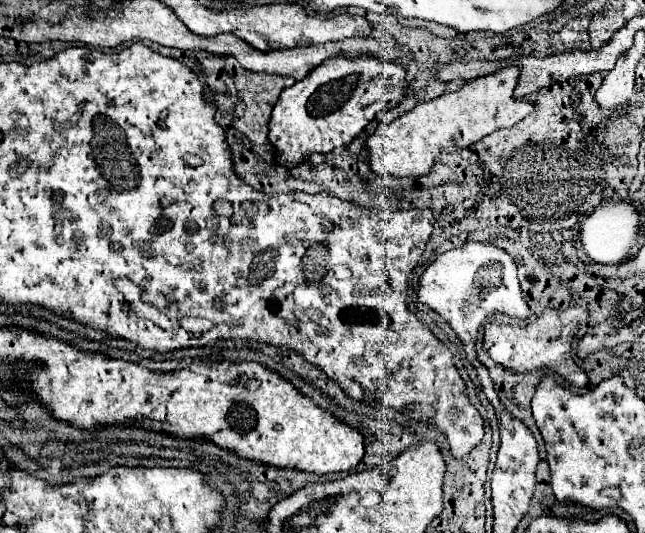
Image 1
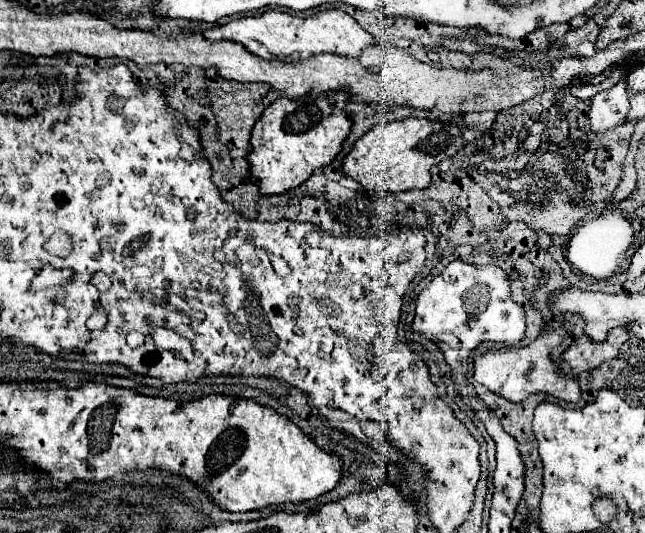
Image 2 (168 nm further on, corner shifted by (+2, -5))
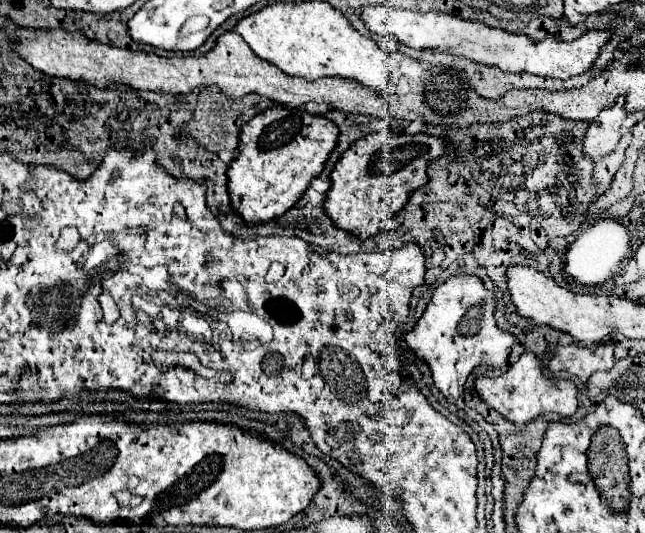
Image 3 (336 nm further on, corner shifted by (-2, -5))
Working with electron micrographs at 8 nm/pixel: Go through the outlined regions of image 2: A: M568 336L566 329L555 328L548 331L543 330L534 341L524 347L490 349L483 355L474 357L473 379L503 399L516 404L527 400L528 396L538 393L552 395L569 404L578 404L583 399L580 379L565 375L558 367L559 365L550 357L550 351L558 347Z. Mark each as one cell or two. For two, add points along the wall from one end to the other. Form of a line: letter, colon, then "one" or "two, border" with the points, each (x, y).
A: one

